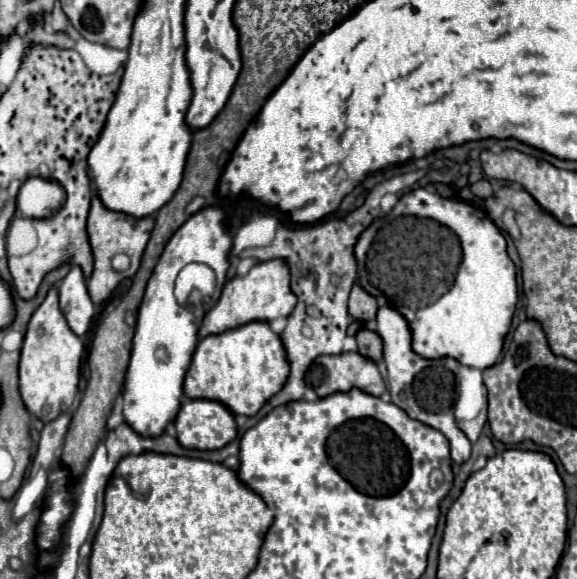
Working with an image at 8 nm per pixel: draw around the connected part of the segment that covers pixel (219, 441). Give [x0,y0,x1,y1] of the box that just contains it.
[175,400,235,450]

